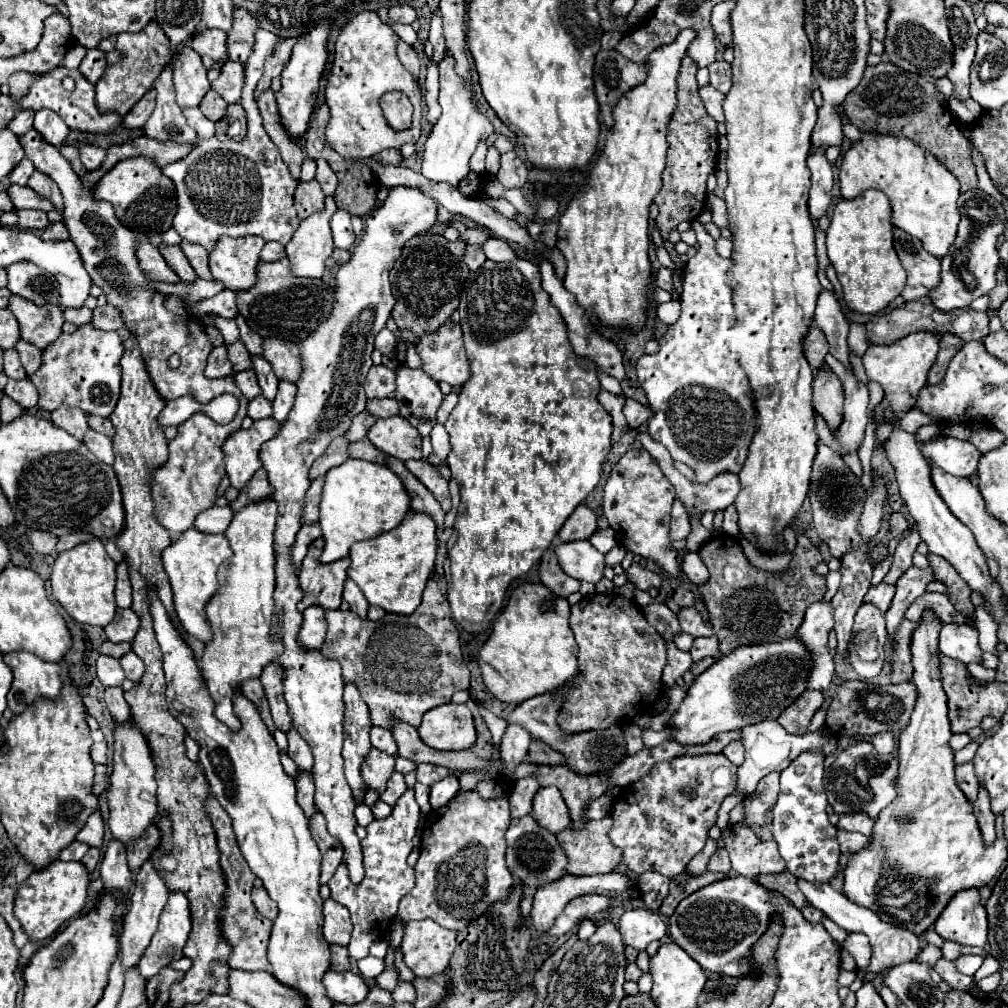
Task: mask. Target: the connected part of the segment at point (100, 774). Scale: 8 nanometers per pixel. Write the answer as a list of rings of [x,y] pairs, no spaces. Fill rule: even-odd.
[[[96,766],[96,776],[94,776],[94,794],[100,796],[106,788],[106,766]]]

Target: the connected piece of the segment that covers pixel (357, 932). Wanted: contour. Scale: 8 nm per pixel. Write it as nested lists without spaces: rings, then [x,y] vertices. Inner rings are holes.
[[[406,790],[404,796],[396,802],[392,814],[384,820],[374,820],[368,824],[368,836],[362,840],[364,868],[366,876],[360,884],[354,884],[348,876],[348,866],[342,862],[328,882],[330,898],[344,904],[352,916],[352,940],[348,944],[348,952],[352,960],[360,960],[368,956],[370,946],[388,934],[390,922],[398,912],[400,900],[414,888],[414,868],[408,866],[406,858],[412,852],[412,838],[416,836],[416,826],[420,822],[420,808],[414,800],[414,790]]]

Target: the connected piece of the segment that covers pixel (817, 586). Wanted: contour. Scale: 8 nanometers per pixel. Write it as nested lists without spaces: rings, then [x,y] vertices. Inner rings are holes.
[[[728,534],[710,538],[698,554],[710,570],[710,580],[704,586],[698,586],[698,590],[710,612],[710,622],[724,654],[736,650],[738,646],[778,642],[786,636],[794,636],[804,622],[806,608],[812,602],[822,600],[826,594],[824,576],[814,572],[814,568],[824,562],[822,552],[804,534],[798,534],[798,546],[792,552],[794,558],[790,570],[778,574],[776,578],[770,572],[750,566],[738,540],[732,540]]]

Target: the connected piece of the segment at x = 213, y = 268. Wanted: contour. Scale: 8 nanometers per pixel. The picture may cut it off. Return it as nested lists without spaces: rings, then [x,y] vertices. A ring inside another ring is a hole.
[[[222,236],[218,238],[218,244],[214,252],[210,252],[210,272],[216,282],[222,282],[224,288],[232,292],[242,292],[248,290],[256,284],[256,266],[260,260],[260,250],[264,248],[264,240],[260,236],[242,236],[242,238],[230,238]]]

